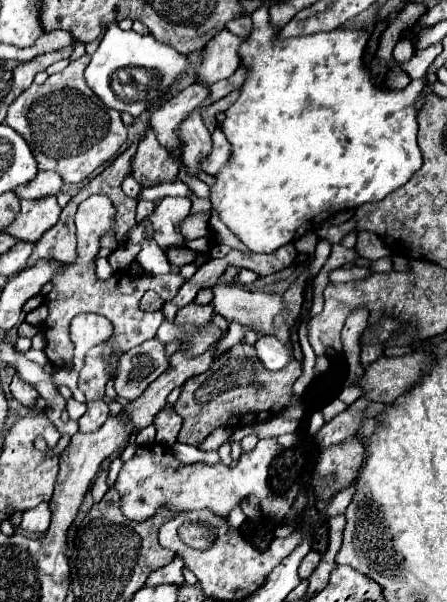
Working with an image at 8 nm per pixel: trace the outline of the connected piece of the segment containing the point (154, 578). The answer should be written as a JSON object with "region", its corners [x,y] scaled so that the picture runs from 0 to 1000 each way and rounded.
{"region":[[[391,924],[391,930],[369,944],[338,950],[324,973],[356,973],[356,970],[396,970],[396,973],[409,970],[409,930],[400,924]]]}

